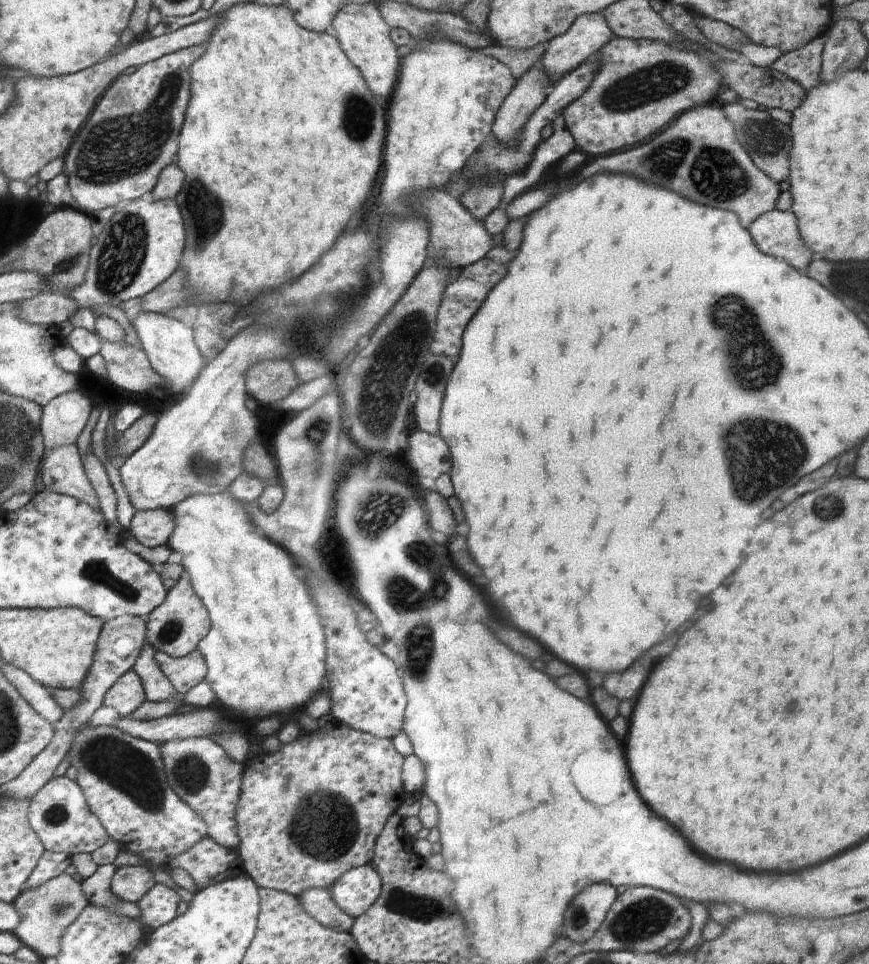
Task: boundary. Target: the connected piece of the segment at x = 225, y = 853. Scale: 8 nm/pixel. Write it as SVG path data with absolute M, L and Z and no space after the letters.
M204 836L190 850L176 856L170 862L168 870L185 870L194 881L197 891L201 891L223 882L229 876L240 874L242 862L236 849L220 846L208 836Z

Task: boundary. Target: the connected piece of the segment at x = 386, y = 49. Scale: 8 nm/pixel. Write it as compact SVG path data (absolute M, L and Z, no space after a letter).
M372 3L348 4L342 12L338 12L338 16L334 16L332 28L336 30L336 39L340 44L340 48L342 48L342 52L346 52L346 56L350 58L350 62L360 70L368 88L372 91L372 94L383 98L384 100L388 100L399 79L401 59L396 55L397 46L391 39L391 26L386 24L379 8Z

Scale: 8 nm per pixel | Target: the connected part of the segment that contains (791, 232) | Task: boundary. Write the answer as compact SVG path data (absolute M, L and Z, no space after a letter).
M774 209L765 212L747 229L760 252L782 258L799 271L806 272L809 264L817 257L802 240L792 210Z

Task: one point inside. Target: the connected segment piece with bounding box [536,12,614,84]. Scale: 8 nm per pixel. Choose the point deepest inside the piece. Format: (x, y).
(588, 33)

